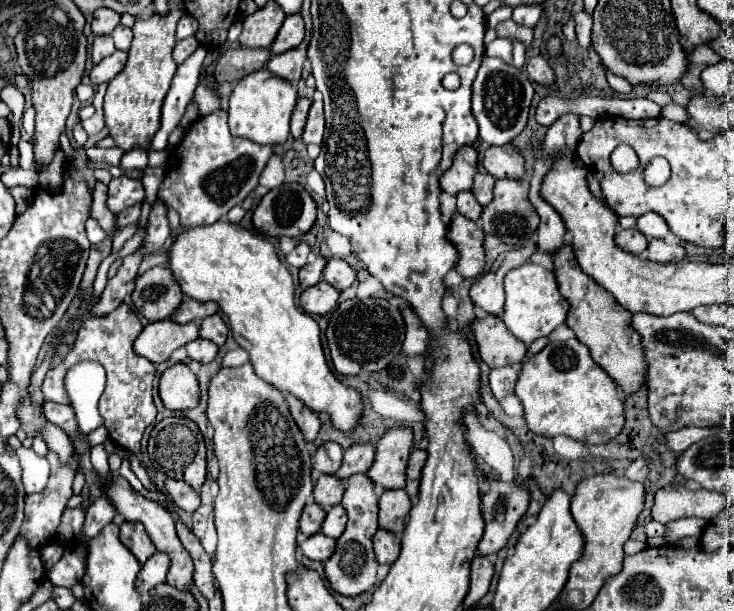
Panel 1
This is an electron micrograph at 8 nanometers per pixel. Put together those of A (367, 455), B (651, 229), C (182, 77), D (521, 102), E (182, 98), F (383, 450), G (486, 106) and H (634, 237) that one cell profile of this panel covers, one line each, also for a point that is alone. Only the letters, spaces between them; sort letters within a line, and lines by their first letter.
A
B
C E
D G
F
H

